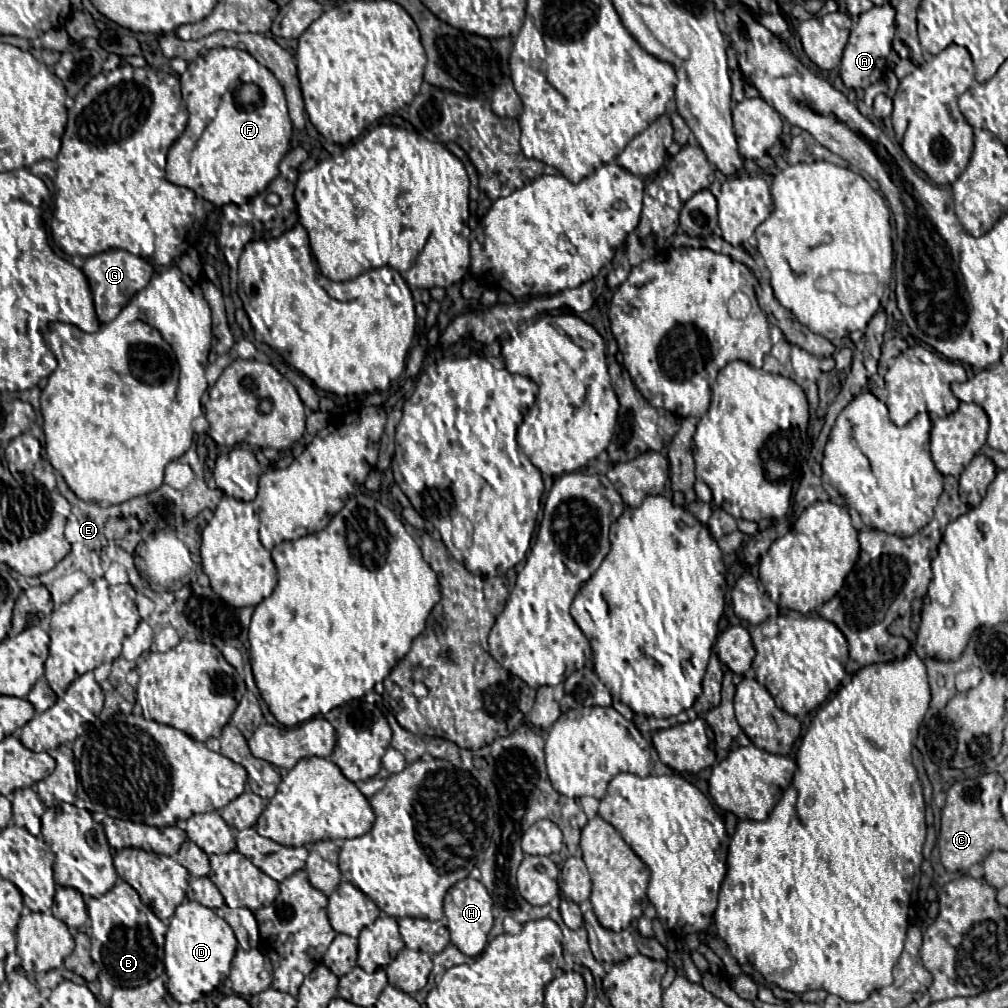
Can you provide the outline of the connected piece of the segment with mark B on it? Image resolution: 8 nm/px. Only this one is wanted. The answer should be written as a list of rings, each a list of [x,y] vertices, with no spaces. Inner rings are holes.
[[[123,879],[99,899],[87,899],[91,917],[91,959],[105,971],[115,987],[139,987],[163,973],[163,943],[167,925],[143,905],[137,891]]]

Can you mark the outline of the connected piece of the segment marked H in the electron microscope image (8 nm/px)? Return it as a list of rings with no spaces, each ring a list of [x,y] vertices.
[[[467,877],[448,891],[445,897],[445,917],[449,921],[447,927],[451,931],[451,943],[465,955],[477,957],[485,949],[487,935],[493,927],[493,899],[481,881]]]

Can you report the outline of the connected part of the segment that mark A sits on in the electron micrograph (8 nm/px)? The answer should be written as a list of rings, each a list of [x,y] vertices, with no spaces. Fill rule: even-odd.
[[[891,3],[873,5],[869,11],[861,13],[857,25],[851,29],[851,37],[841,57],[841,79],[847,89],[867,89],[869,85],[882,79],[887,68],[887,55],[891,53],[891,41],[895,35],[895,7]]]

